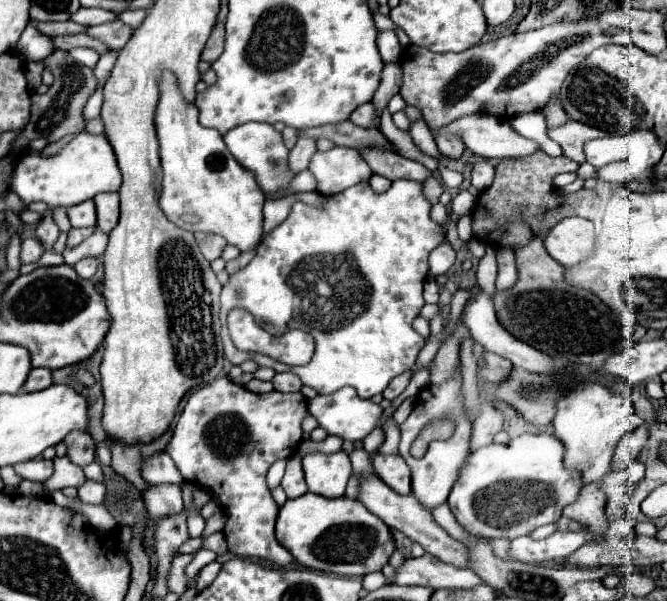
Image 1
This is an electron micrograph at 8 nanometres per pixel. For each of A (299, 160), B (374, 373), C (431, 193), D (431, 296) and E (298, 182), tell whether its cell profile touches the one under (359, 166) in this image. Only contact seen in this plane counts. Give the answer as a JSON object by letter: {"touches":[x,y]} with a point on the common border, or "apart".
{"A":{"touches":[310,159]},"B":{"touches":[346,188]},"C":"apart","D":"apart","E":{"touches":[314,178]}}

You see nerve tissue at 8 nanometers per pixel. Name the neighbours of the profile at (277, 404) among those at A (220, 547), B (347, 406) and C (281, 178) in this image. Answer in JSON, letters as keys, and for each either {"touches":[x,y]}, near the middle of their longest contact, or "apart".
{"A":{"touches":[226,540]},"B":{"touches":[307,407]},"C":"apart"}

